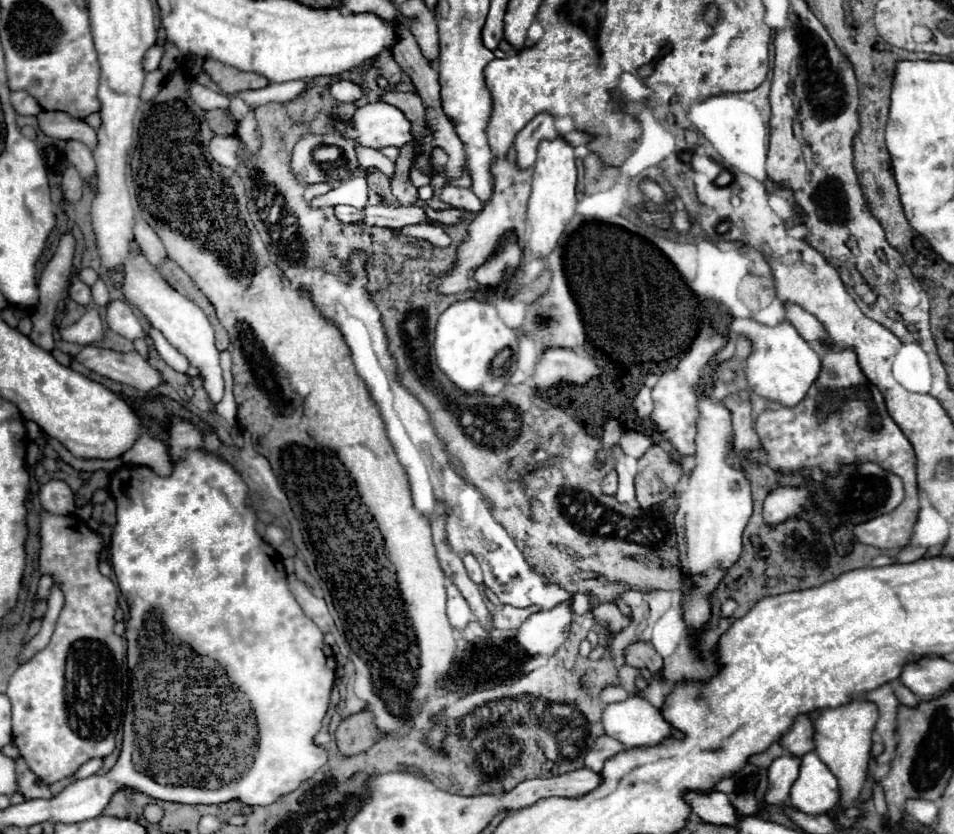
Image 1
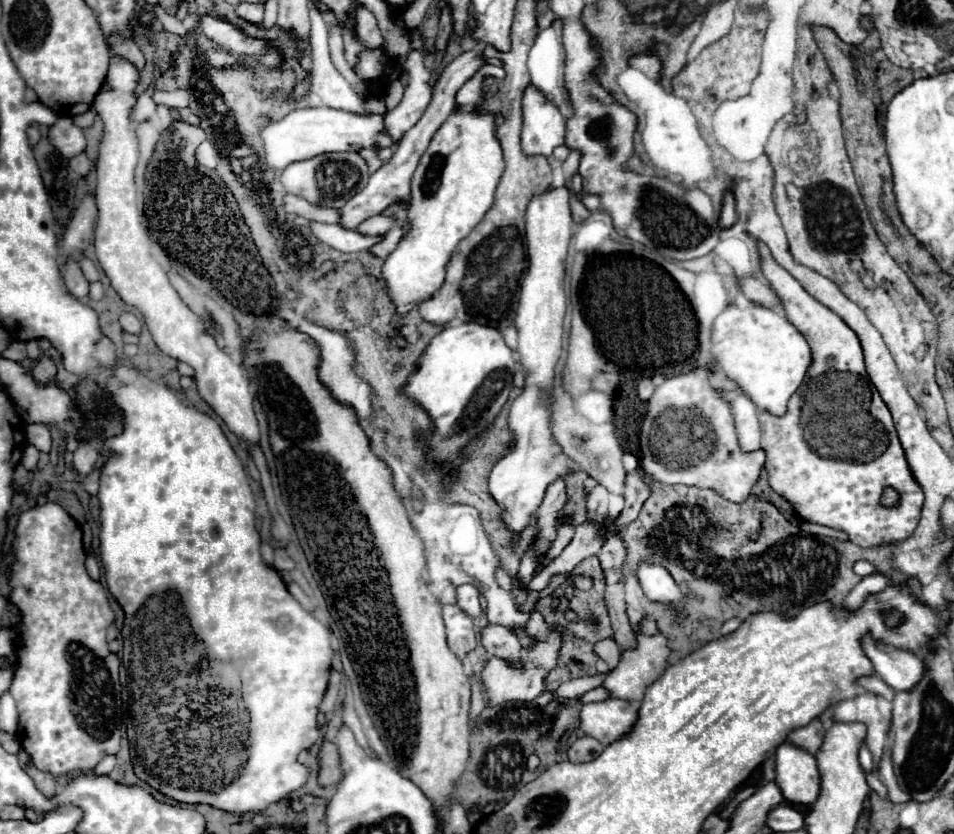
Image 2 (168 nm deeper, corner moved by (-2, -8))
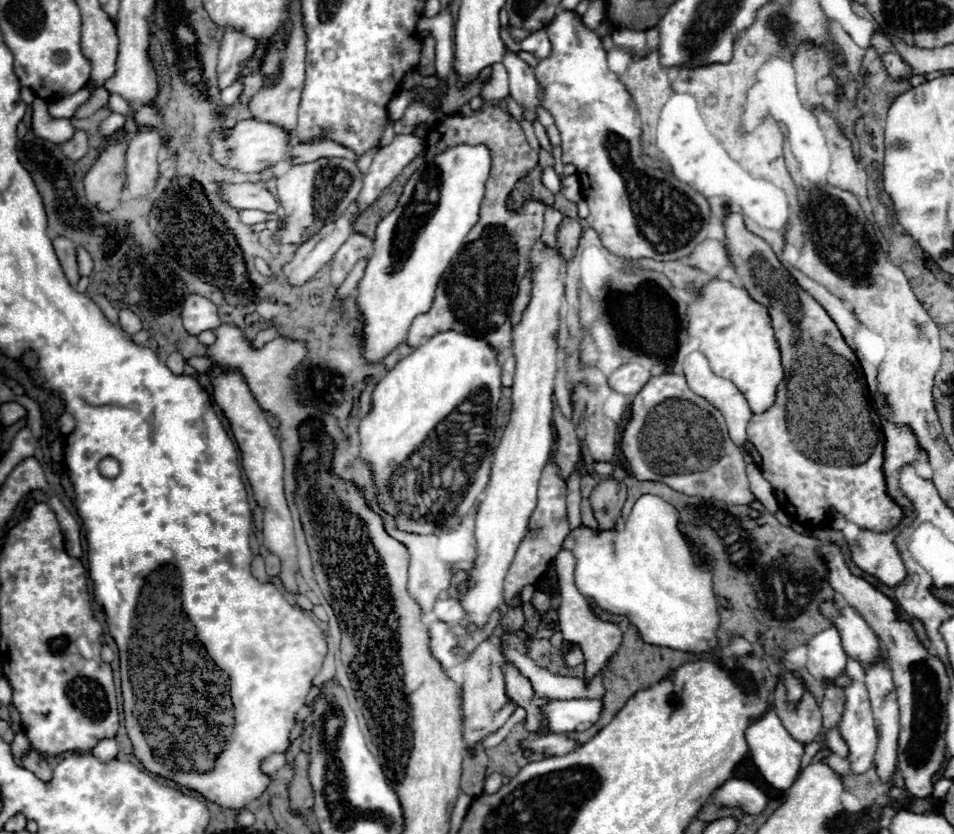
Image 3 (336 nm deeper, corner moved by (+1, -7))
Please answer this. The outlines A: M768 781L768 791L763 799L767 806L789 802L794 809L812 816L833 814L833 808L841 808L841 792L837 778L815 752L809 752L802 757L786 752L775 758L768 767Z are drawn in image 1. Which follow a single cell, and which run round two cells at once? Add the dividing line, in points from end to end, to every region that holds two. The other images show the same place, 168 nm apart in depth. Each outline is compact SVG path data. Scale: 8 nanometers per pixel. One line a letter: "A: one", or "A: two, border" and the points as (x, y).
A: two, border (800, 757), (800, 768), (790, 788), (787, 799), (789, 801)

